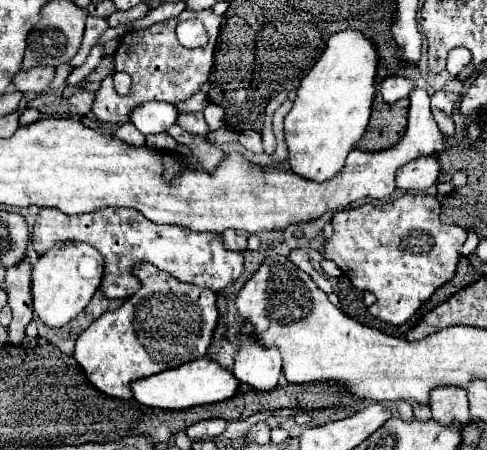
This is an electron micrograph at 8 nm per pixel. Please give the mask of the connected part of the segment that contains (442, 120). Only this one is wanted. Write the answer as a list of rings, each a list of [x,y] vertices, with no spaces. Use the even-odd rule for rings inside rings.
[[[432,111],[441,132],[445,135],[452,136],[455,133],[454,122],[451,118],[446,117],[441,111]]]

